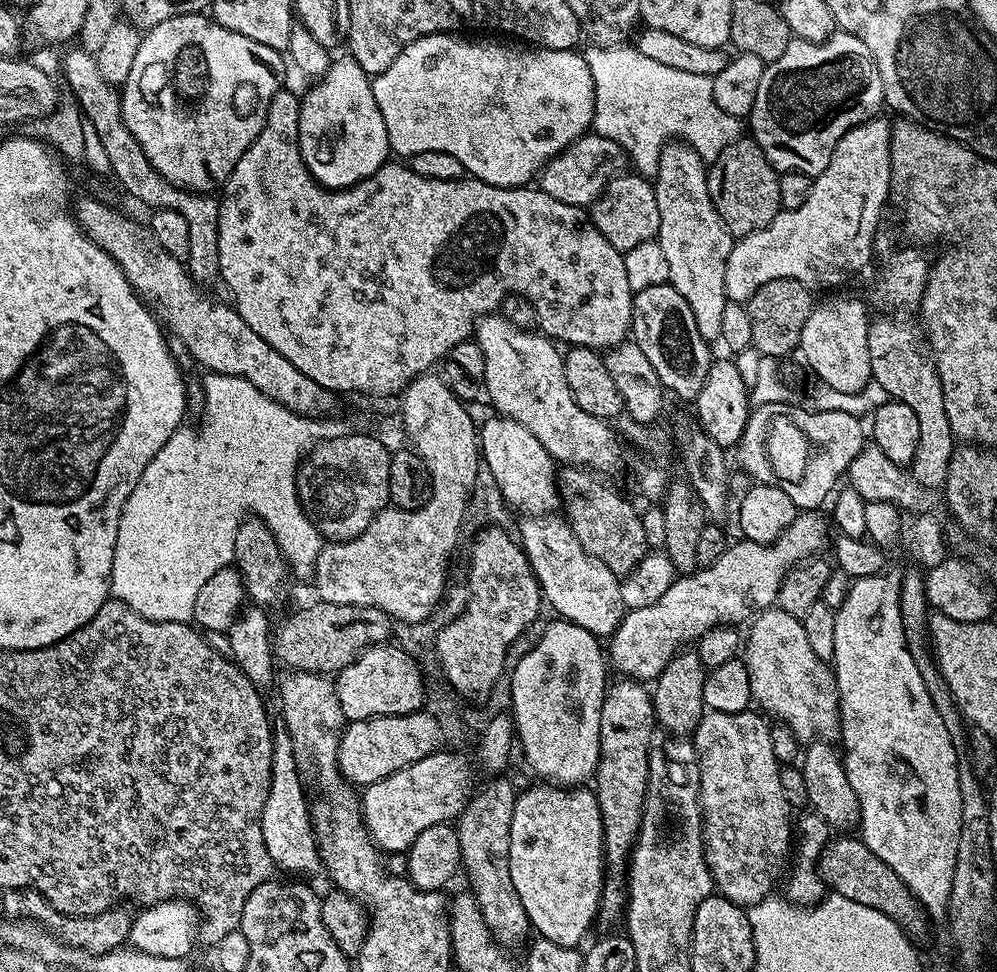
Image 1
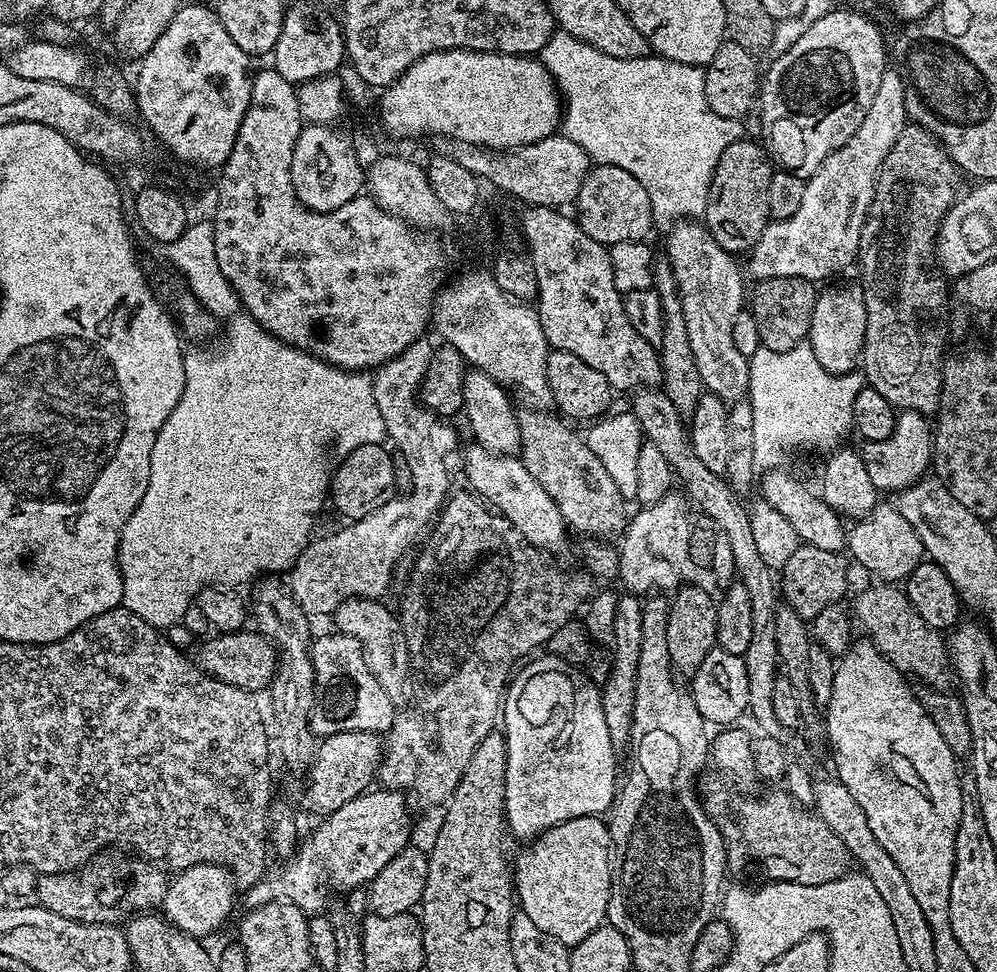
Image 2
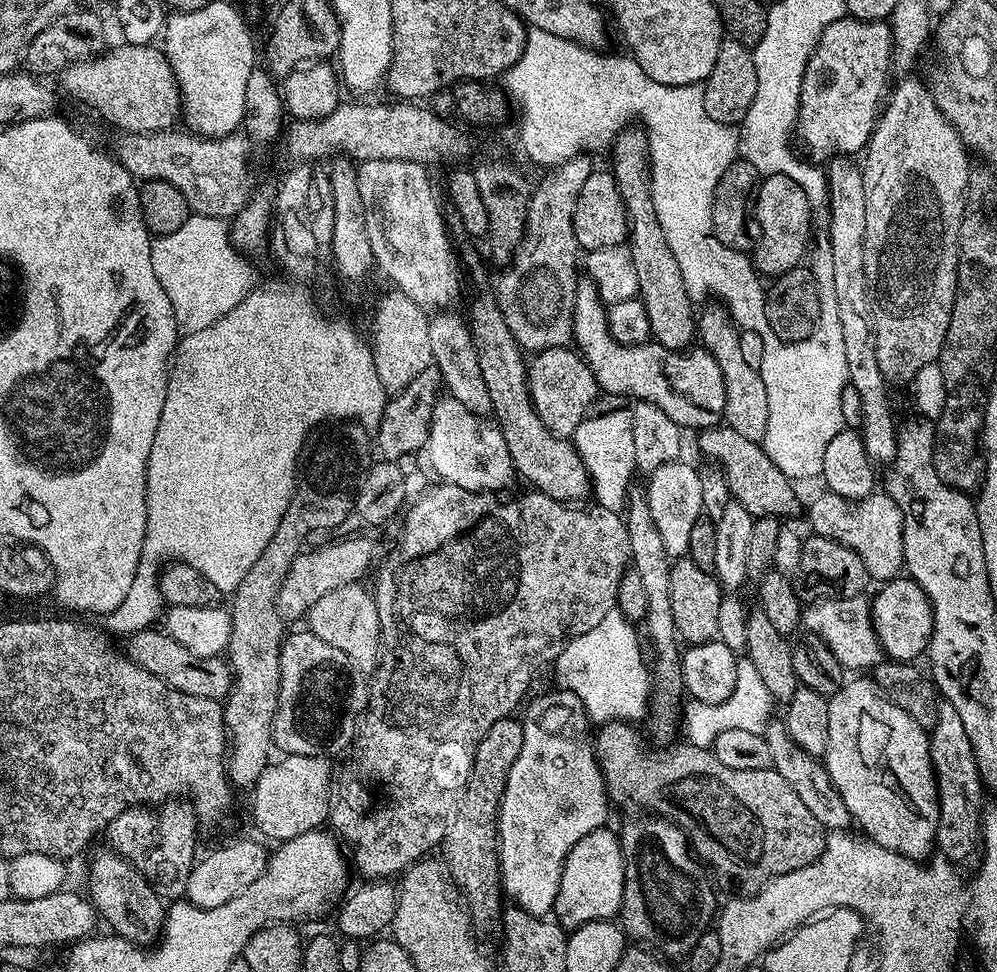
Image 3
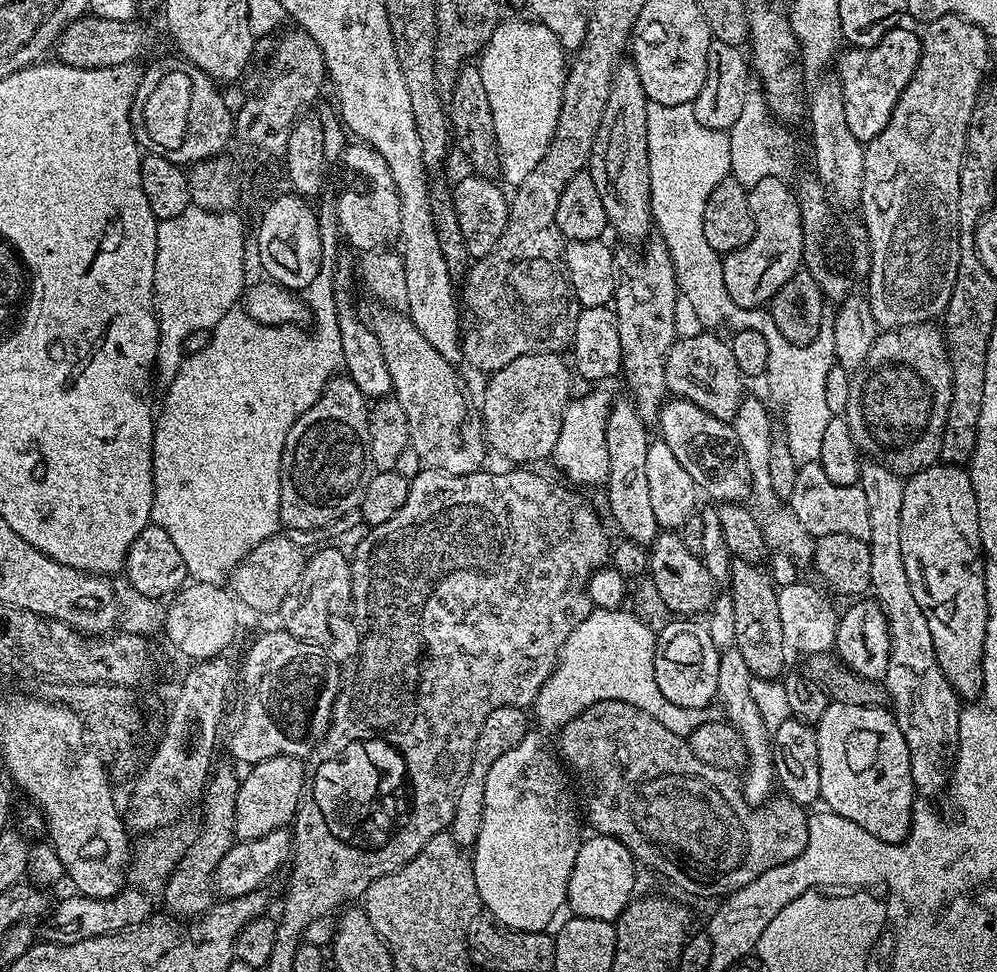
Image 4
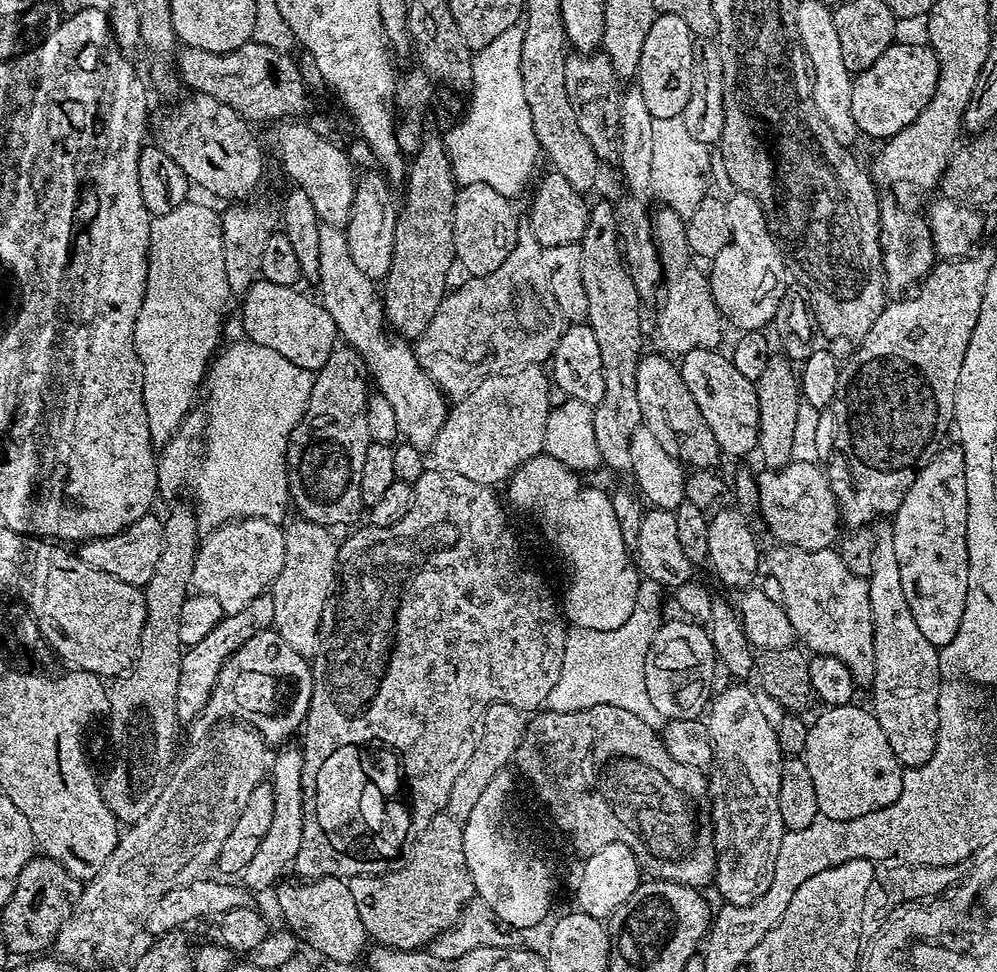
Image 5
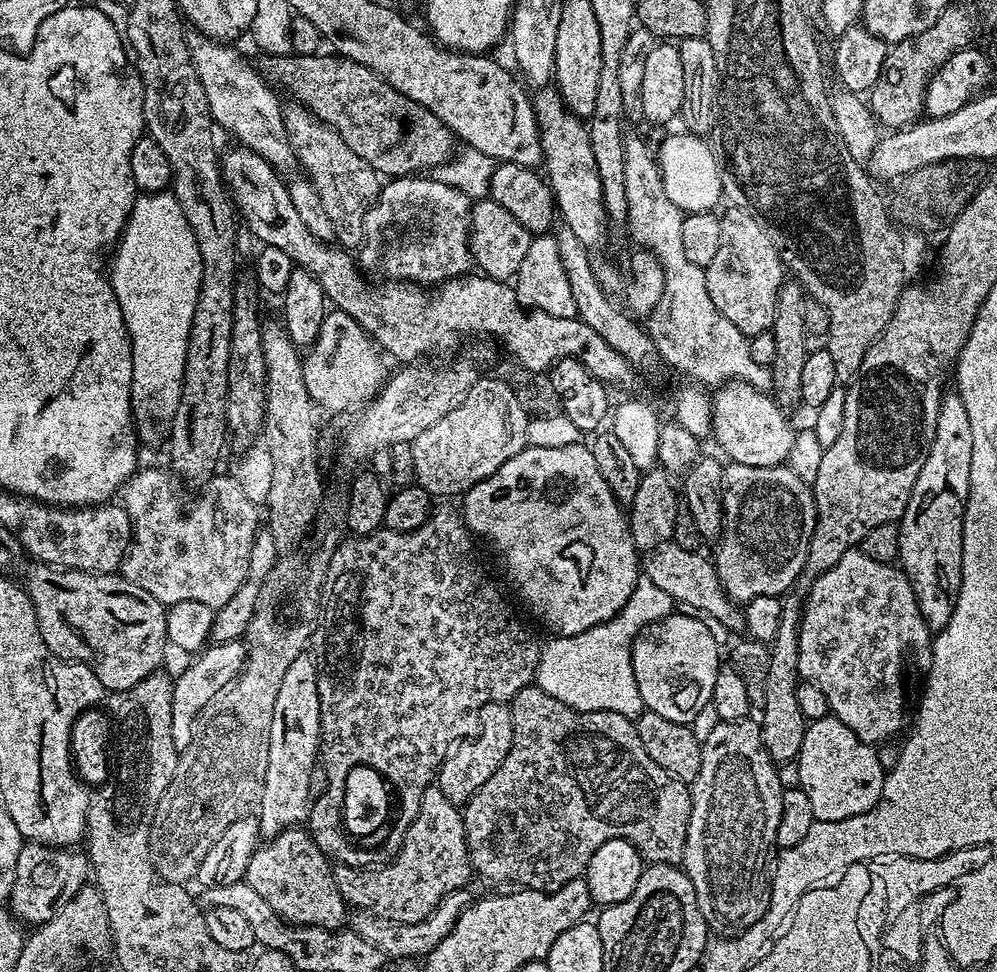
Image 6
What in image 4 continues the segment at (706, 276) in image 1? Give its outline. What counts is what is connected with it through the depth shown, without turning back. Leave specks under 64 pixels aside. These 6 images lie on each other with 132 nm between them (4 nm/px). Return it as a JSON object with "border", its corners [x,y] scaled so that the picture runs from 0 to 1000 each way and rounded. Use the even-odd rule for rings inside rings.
{"border":[[[754,405],[747,406],[742,413],[740,422],[732,434],[740,454],[744,457],[744,466],[748,469],[748,476],[752,481],[754,493],[752,519],[757,524],[758,536],[768,553],[771,565],[786,568],[799,578],[808,578],[815,575],[816,553],[800,537],[793,522],[784,521],[784,515],[776,508],[776,500],[772,500],[772,459],[776,452],[774,445],[774,430],[770,426],[770,420]]]}

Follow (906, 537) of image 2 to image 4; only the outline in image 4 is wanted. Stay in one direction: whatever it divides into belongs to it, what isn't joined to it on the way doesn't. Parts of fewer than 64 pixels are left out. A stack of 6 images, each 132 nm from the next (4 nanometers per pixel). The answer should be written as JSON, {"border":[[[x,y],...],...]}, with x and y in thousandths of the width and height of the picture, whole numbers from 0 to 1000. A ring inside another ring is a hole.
{"border":[[[822,476],[802,477],[792,522],[800,537],[815,553],[830,549],[851,549],[871,557],[873,553],[873,521],[869,521],[869,508],[865,508],[862,498],[841,500],[828,492],[828,484]]]}

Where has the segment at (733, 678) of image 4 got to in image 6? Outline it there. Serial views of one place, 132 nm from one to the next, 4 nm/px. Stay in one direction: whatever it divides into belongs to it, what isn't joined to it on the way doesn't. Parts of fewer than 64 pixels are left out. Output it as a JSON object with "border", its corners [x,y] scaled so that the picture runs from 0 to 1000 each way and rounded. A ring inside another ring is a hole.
{"border":[[[757,740],[720,744],[704,764],[704,788],[692,803],[694,832],[684,892],[696,912],[700,936],[704,936],[710,958],[719,964],[747,959],[770,935],[774,923],[772,882],[786,820],[779,791],[766,771]]]}

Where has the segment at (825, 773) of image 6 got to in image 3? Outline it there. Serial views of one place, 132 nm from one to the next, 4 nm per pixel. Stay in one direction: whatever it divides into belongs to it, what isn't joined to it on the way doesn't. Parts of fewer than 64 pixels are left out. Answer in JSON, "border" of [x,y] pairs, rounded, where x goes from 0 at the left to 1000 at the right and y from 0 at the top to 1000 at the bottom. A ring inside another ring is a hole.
{"border":[[[874,699],[854,700],[830,720],[830,762],[824,785],[830,791],[845,825],[849,827],[849,833],[853,833],[858,851],[870,863],[914,885],[930,886],[937,877],[943,836],[939,828],[939,798],[935,794],[932,754],[917,739],[913,739],[909,730],[888,720]]]}

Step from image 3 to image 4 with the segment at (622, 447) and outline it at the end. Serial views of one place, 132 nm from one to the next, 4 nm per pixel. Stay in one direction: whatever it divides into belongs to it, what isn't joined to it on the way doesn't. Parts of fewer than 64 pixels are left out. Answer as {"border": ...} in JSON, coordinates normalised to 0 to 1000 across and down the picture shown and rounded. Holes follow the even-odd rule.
{"border":[[[602,397],[586,407],[575,408],[565,424],[564,439],[557,456],[555,475],[580,498],[607,497],[611,488],[611,468],[608,462],[607,436],[613,420],[615,406]]]}

